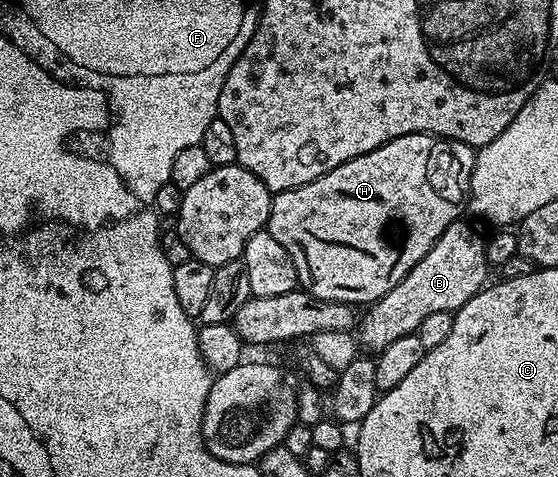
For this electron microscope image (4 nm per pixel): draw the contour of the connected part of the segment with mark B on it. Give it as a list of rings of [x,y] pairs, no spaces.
[[[464,222],[451,223],[442,237],[438,237],[430,253],[426,253],[426,257],[422,257],[422,261],[418,261],[418,265],[414,265],[414,269],[410,269],[406,277],[394,285],[394,289],[390,289],[390,293],[371,304],[365,310],[368,311],[365,315],[363,312],[358,332],[361,345],[368,350],[365,352],[379,353],[386,349],[386,345],[398,341],[398,337],[416,334],[418,325],[422,325],[422,320],[430,317],[430,313],[455,313],[462,305],[466,305],[466,301],[470,301],[470,297],[484,290],[490,274],[484,252],[485,240],[482,237],[480,239],[479,233]]]

